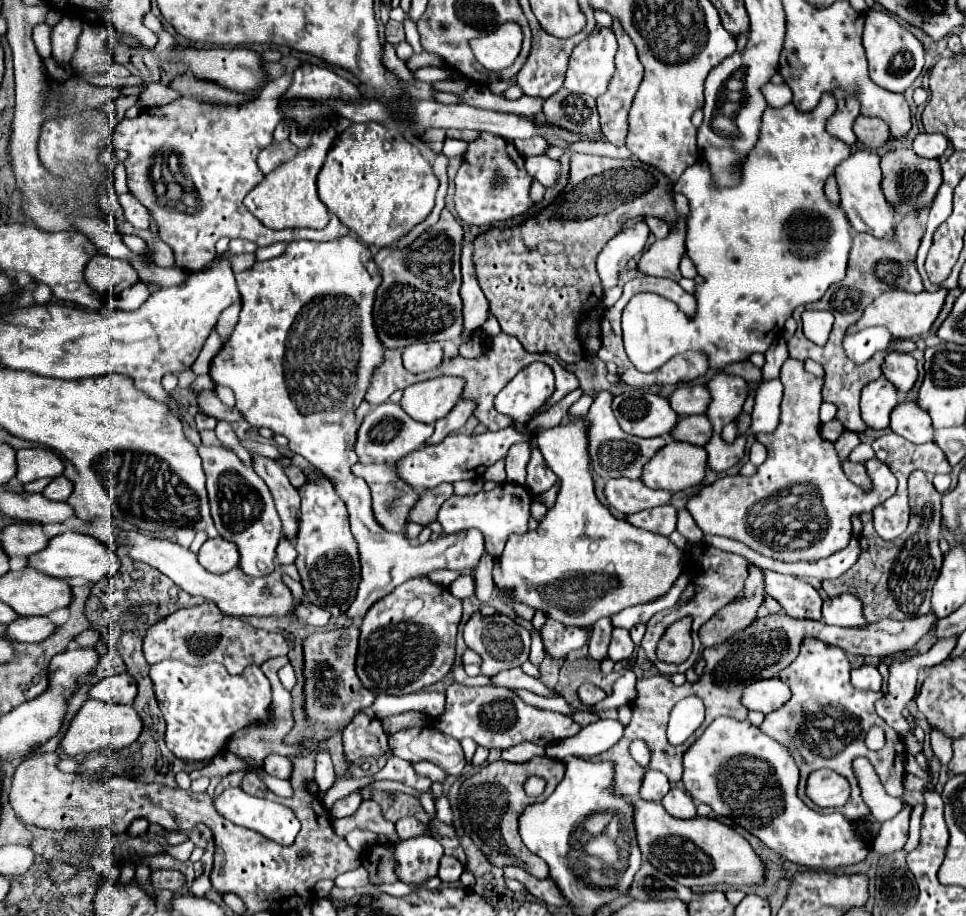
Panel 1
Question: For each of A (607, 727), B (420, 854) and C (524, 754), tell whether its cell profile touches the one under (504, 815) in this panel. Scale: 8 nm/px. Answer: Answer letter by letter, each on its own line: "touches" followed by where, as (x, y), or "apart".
A: touches (554, 757)
B: apart
C: touches (524, 761)

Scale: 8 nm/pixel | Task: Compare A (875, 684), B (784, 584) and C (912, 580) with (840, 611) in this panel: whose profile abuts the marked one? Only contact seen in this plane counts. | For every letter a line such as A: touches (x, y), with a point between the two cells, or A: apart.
A: apart
B: touches (821, 610)
C: touches (858, 598)

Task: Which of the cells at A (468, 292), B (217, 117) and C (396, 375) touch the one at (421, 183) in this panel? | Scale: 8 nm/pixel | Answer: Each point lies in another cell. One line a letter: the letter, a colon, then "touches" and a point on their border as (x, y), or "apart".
A: apart
B: touches (341, 222)
C: apart

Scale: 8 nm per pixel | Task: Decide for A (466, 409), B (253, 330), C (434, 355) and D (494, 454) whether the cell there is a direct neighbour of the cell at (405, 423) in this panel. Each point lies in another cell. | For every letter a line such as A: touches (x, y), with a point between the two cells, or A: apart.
A: touches (431, 434)
B: touches (355, 441)
C: apart
D: touches (407, 454)

